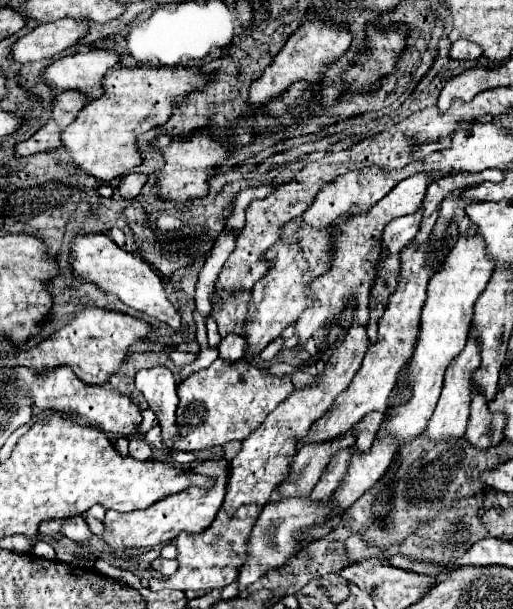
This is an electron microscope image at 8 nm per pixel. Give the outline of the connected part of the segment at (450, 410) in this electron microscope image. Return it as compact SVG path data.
M471 329L467 337L465 349L449 363L447 373L445 373L445 385L439 397L439 403L435 407L433 417L429 419L427 425L427 435L433 441L449 441L451 437L461 437L467 429L469 421L469 405L471 405L471 395L473 395L473 373L479 369L481 363L481 353L479 353L479 343L477 343L477 333Z

